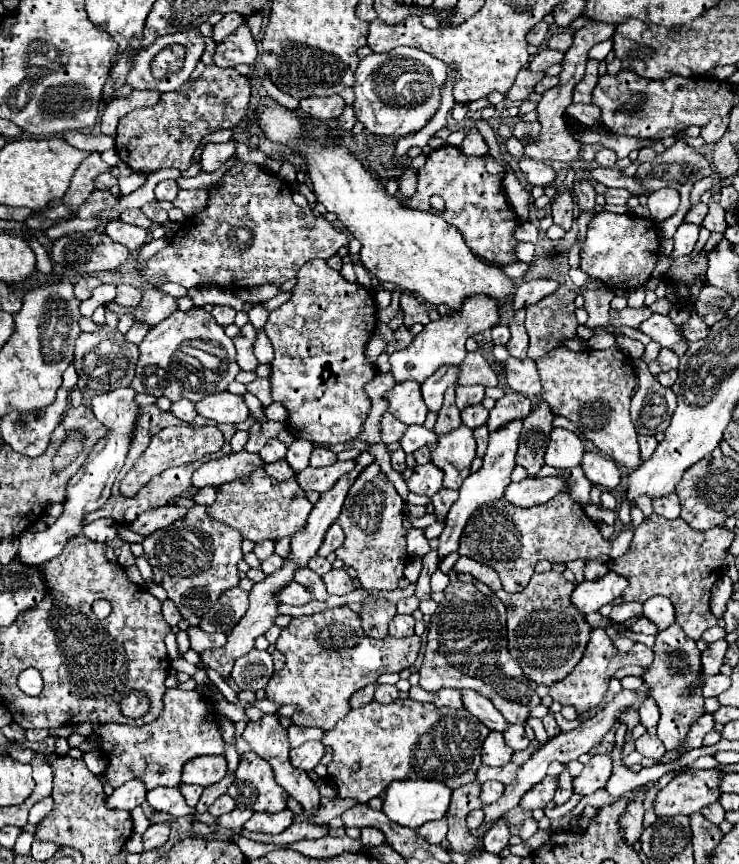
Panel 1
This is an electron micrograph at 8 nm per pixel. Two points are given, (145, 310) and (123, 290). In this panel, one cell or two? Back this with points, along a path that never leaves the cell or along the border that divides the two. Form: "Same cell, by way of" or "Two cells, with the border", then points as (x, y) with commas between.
Two cells, with the border (114, 301), (116, 303), (119, 303), (120, 305), (123, 305), (124, 307), (134, 308), (142, 300), (143, 291)

